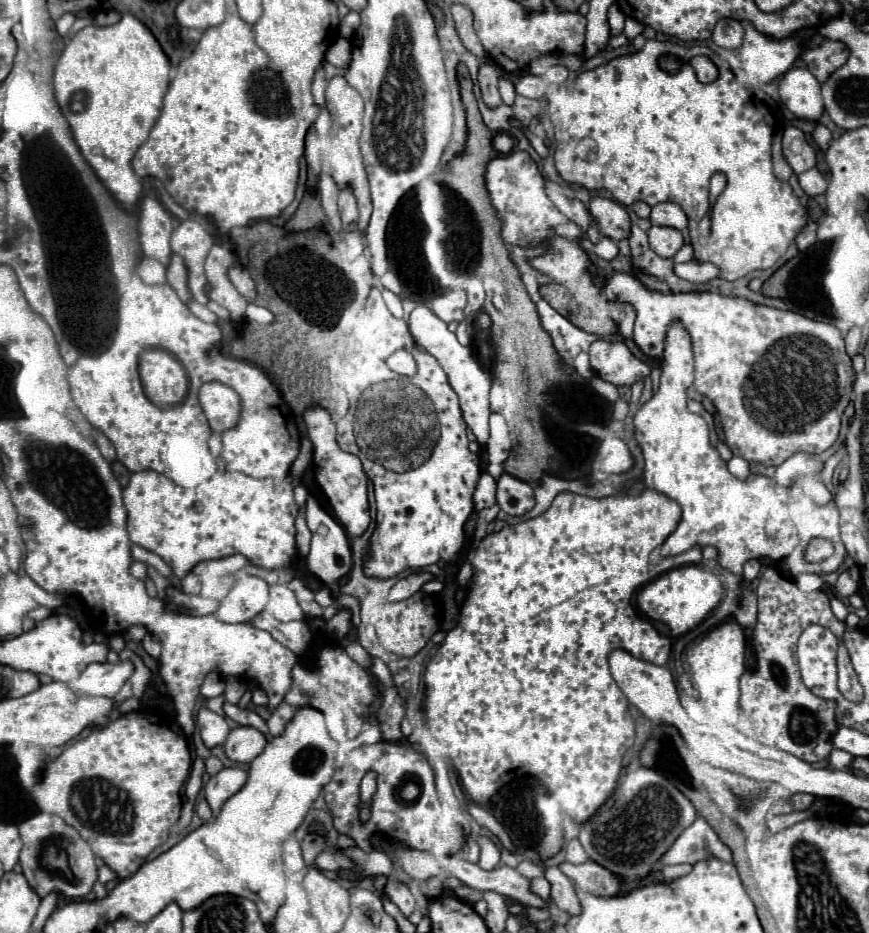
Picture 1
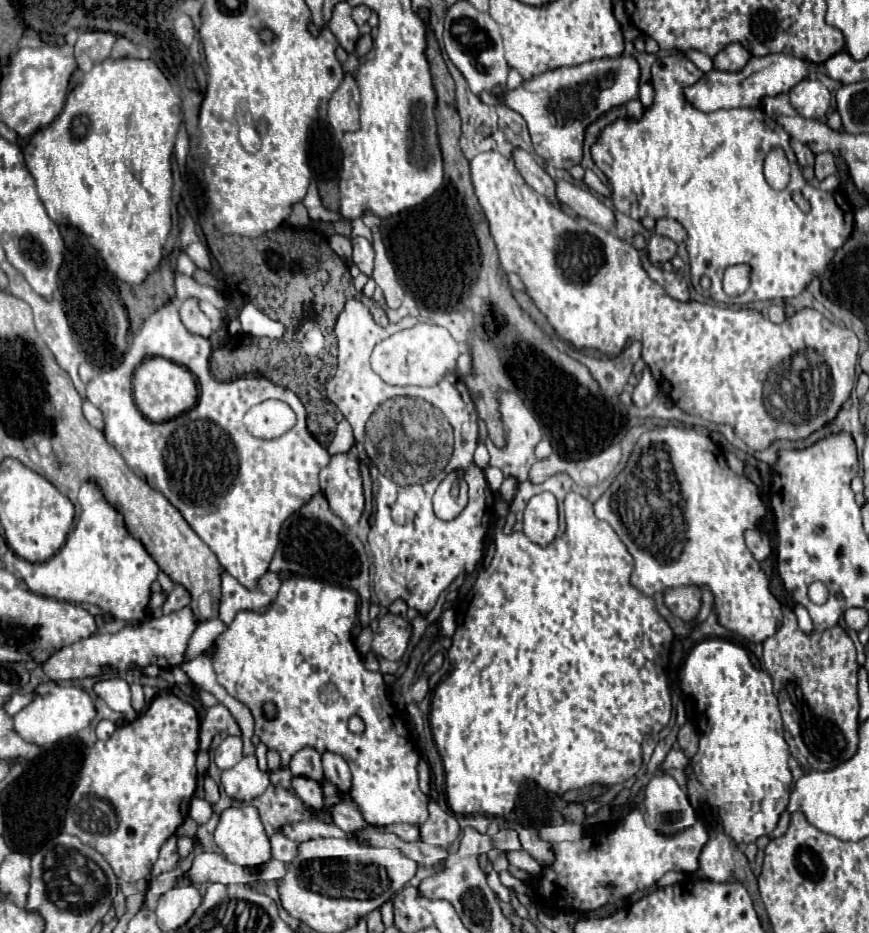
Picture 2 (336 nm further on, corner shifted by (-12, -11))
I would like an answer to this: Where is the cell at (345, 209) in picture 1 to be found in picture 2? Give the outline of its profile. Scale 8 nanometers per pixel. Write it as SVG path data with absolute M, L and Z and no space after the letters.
M352 237L352 261L360 267L362 273L372 275L374 249L366 237Z

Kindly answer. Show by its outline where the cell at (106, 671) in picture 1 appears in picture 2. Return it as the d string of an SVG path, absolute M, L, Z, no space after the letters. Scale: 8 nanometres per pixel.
M46 681L36 689L34 701L14 715L14 729L24 741L44 747L68 735L78 733L80 729L88 727L94 717L96 717L96 703L88 691L84 691L82 687L74 687L74 685L62 687L54 681Z

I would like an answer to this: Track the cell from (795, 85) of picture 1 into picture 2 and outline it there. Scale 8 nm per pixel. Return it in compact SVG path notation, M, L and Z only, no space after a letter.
M802 79L788 97L794 109L810 119L822 119L830 109L830 91L818 79Z

